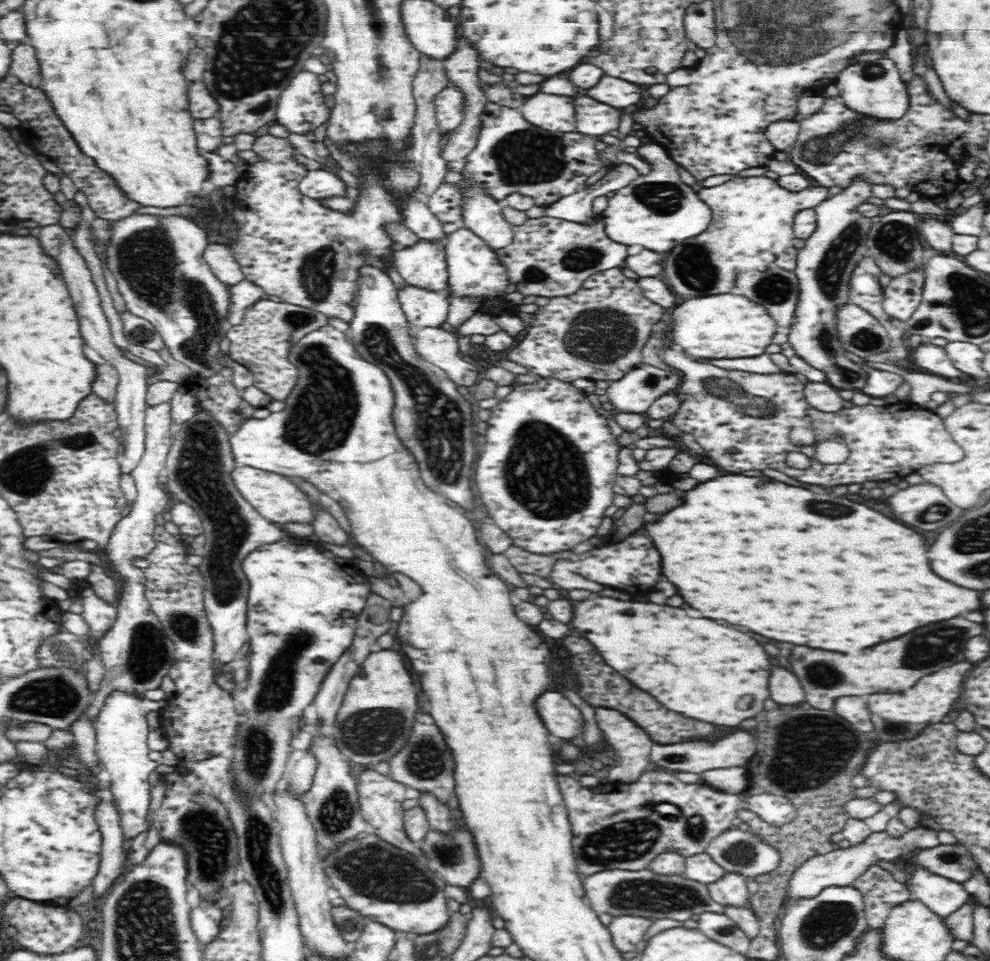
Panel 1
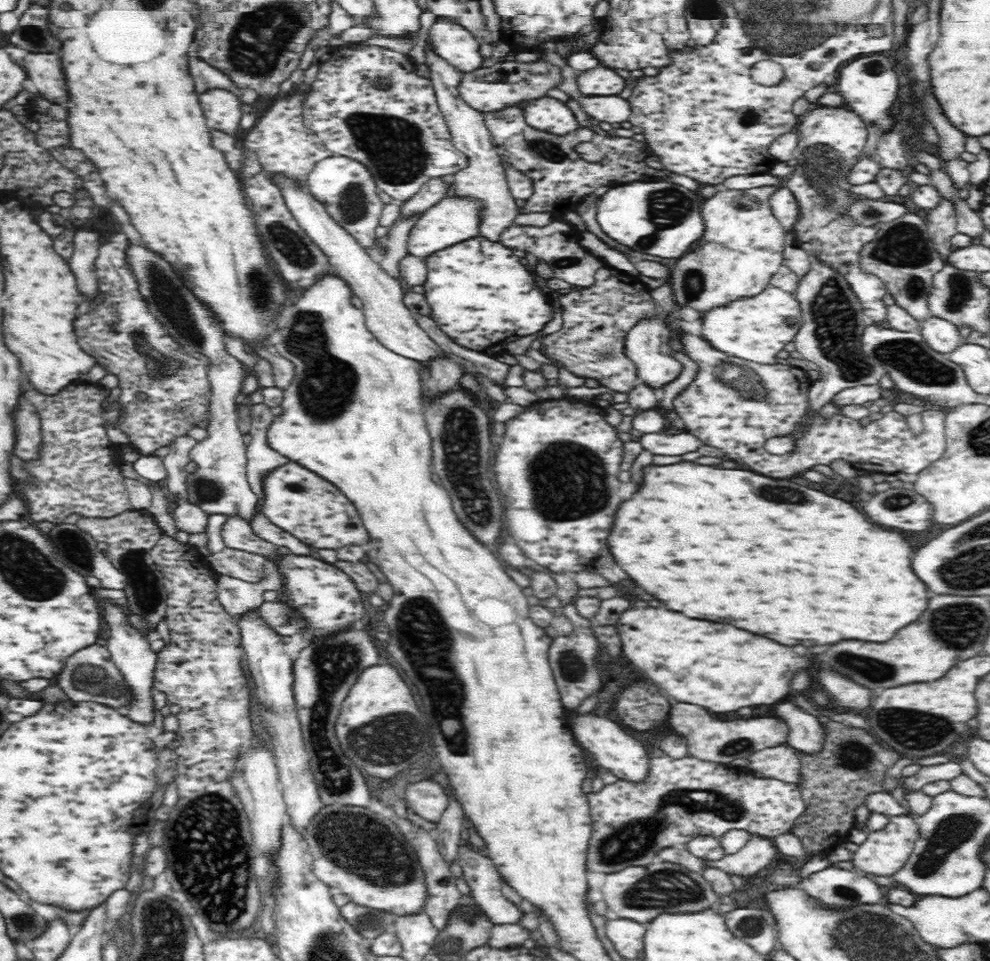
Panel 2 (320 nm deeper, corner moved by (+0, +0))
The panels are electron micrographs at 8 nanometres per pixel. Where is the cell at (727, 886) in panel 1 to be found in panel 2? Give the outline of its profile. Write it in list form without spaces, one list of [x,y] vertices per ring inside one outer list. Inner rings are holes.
[[[754,836],[738,852],[724,854],[720,860],[713,860],[708,865],[730,876],[748,880],[755,878],[758,872],[762,872],[779,855],[773,840]]]

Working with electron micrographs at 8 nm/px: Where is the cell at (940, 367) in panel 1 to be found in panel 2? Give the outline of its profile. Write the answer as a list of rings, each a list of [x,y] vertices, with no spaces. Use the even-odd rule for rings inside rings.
[[[935,316],[926,318],[921,323],[918,332],[932,351],[946,356],[956,350],[964,340],[954,324]]]

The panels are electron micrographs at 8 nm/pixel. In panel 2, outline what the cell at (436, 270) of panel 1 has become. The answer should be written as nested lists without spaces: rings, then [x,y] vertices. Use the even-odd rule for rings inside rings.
[[[456,197],[444,198],[442,202],[428,208],[418,220],[416,227],[410,232],[408,254],[426,263],[427,258],[435,252],[445,250],[464,240],[476,238],[476,235],[480,234],[477,212],[477,205],[472,200]]]

